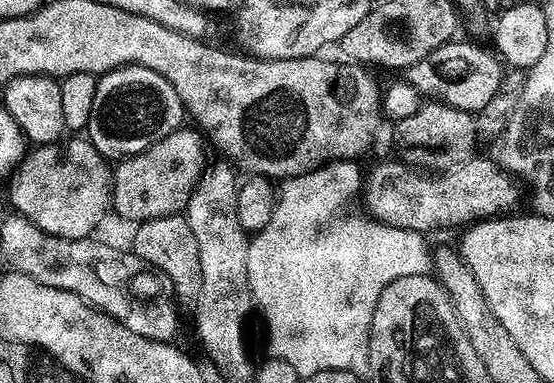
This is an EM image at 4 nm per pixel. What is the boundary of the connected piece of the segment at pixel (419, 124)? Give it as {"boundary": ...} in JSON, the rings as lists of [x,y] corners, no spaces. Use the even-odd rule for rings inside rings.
{"boundary":[[[434,100],[424,101],[423,107],[413,116],[405,116],[394,123],[395,146],[399,149],[398,157],[408,166],[420,172],[442,172],[452,170],[461,164],[465,164],[476,153],[477,143],[477,118],[472,111],[458,110],[452,106],[444,106],[443,103]]]}

